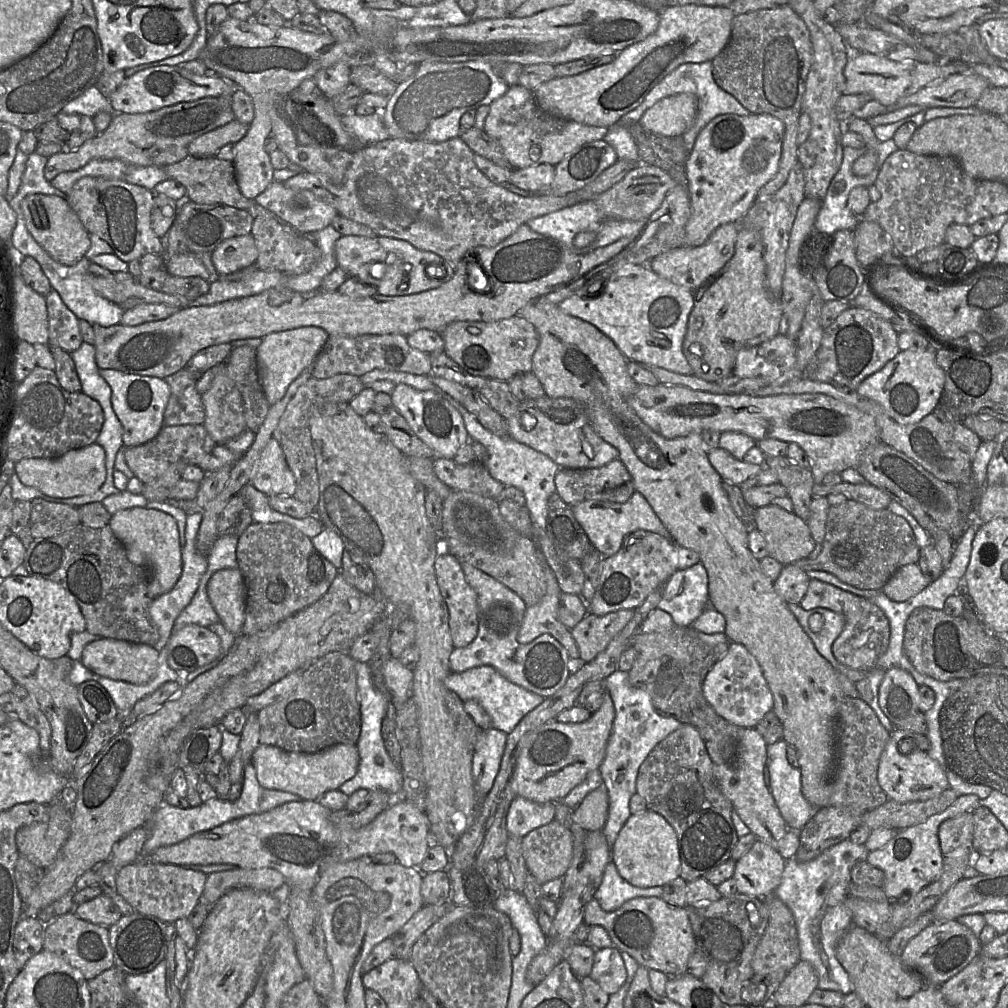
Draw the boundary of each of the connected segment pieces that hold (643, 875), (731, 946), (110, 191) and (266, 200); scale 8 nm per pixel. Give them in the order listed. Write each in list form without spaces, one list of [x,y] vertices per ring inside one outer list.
[[[646,810],[629,817],[612,846],[611,855],[620,876],[636,887],[663,887],[680,876],[676,832],[662,815],[654,811]]]
[[[737,893],[733,896],[722,896],[714,902],[687,905],[685,908],[696,941],[695,953],[702,955],[707,963],[701,980],[727,1005],[754,1006],[771,1003],[772,995],[789,971],[777,970],[763,976],[766,995],[761,1001],[750,1004],[741,997],[743,987],[752,983],[748,981],[756,975],[752,968],[752,959],[769,921],[765,899]]]
[[[85,176],[80,178],[66,194],[66,200],[75,211],[89,234],[96,234],[107,242],[119,259],[126,263],[140,258],[145,254],[162,255],[165,242],[160,239],[151,227],[151,210],[154,204],[154,192],[145,187],[128,183],[123,180]]]
[[[275,180],[254,201],[271,211],[280,221],[289,225],[301,235],[317,233],[331,225],[333,219],[338,215],[333,206],[319,200],[311,191],[294,190]]]

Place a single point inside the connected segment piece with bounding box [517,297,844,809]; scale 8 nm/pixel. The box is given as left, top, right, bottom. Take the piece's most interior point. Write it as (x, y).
(574, 359)

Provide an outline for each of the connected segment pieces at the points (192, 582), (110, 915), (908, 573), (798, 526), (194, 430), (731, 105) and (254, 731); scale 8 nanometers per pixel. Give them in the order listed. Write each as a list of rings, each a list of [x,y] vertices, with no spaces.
[[[169,500],[164,503],[170,503],[171,505],[182,509],[184,512],[188,514],[188,516],[186,520],[185,531],[186,544],[182,548],[182,574],[175,586],[169,592],[164,593],[156,599],[154,599],[149,607],[150,619],[152,623],[156,626],[159,633],[159,640],[154,645],[154,648],[158,652],[160,652],[165,647],[169,637],[173,633],[173,627],[176,619],[184,610],[184,608],[187,607],[193,599],[198,589],[201,578],[203,577],[208,567],[207,554],[199,552],[196,548],[196,538],[203,518],[202,509],[198,508],[198,505],[196,504],[195,500]]]
[[[104,894],[75,906],[73,912],[80,919],[105,927],[110,927],[122,917],[112,898]]]
[[[908,564],[898,569],[882,590],[891,601],[904,602],[919,594],[929,584],[917,564]]]
[[[779,506],[752,509],[752,526],[764,536],[768,555],[783,566],[808,558],[816,545],[806,521]]]
[[[203,424],[164,426],[151,441],[136,447],[127,447],[124,458],[129,469],[143,484],[161,477],[176,462],[196,465],[213,450],[216,443],[212,440]]]
[[[705,61],[701,63],[685,63],[678,66],[674,71],[663,78],[645,97],[644,101],[634,110],[625,114],[618,124],[623,127],[639,123],[643,114],[652,107],[655,103],[663,98],[681,94],[691,93],[698,99],[698,110],[696,117],[690,128],[679,138],[682,140],[682,145],[687,152],[687,157],[691,153],[694,143],[700,131],[715,117],[724,114],[735,114],[739,116],[748,116],[751,113],[744,108],[739,101],[731,94],[722,90],[714,81],[712,75],[712,62]]]
[[[247,712],[247,721],[240,734],[239,749],[229,762],[231,783],[243,783],[245,766],[252,762],[252,755],[260,745],[260,725],[257,712]]]

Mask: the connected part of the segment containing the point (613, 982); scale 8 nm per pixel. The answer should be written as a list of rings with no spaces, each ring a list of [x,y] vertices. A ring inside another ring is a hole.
[[[615,946],[595,951],[590,977],[609,995],[616,993],[627,979],[627,970]]]

